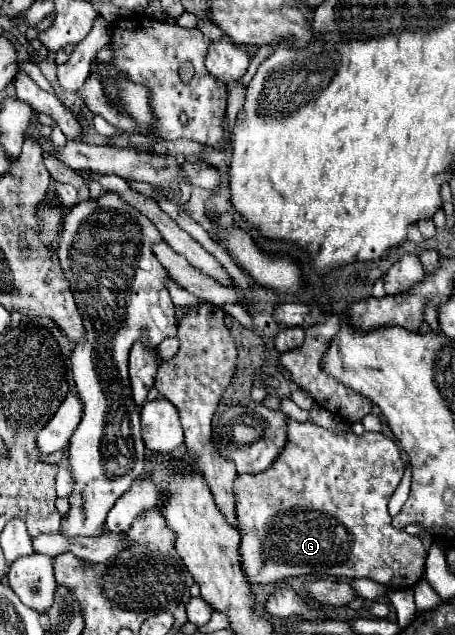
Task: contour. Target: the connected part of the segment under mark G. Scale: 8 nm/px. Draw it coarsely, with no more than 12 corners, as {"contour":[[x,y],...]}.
{"contour":[[288,417],[274,463],[238,475],[242,569],[424,577],[392,525],[404,475],[382,433]]}

